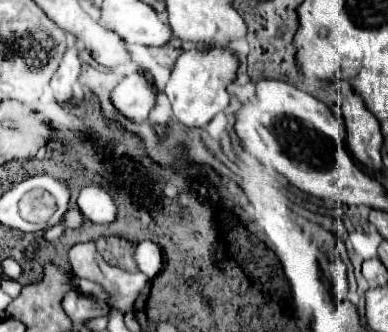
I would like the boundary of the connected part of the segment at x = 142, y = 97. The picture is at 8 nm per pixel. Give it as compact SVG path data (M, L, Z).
M134 73L134 75L126 77L112 91L110 101L122 117L140 125L148 119L148 115L156 103L156 93L146 77L142 77L140 73Z

